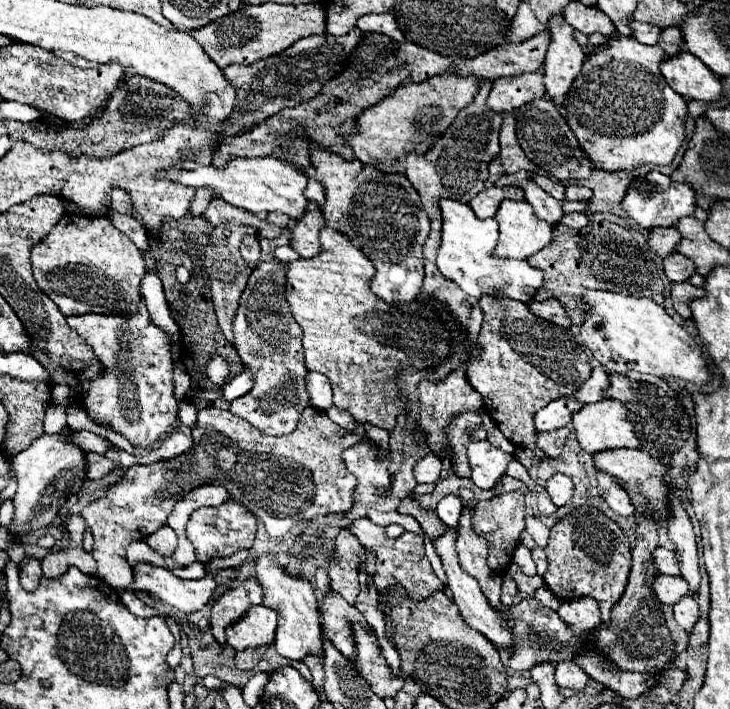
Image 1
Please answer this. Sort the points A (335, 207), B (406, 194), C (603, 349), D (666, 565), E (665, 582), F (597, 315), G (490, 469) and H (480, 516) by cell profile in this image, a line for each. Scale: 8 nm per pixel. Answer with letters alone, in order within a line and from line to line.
A B
C F
D
E
G
H

